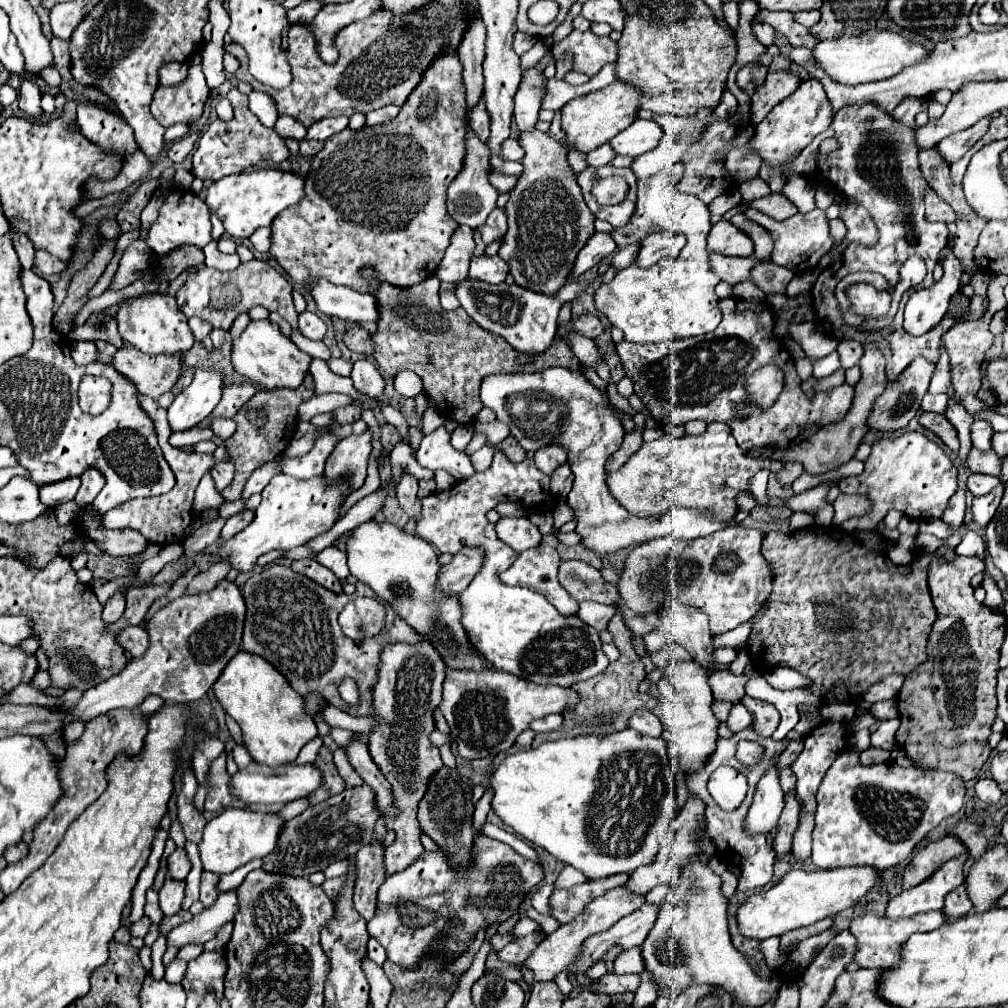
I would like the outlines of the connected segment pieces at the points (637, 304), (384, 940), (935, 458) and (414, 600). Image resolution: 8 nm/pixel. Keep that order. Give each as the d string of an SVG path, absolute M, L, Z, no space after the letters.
M674 191L674 197L668 201L668 215L676 229L688 239L680 257L662 259L650 269L630 265L618 271L610 283L602 283L594 293L596 309L608 319L610 325L624 331L626 341L676 341L682 337L710 333L720 323L720 297L714 293L714 287L720 283L720 277L714 277L706 253L710 211L696 197Z
M476 837L472 847L472 865L468 873L454 873L448 865L446 853L424 851L420 859L382 883L376 897L376 915L366 923L370 937L374 937L388 953L388 959L404 969L416 969L422 953L432 947L434 939L448 933L464 943L476 935L480 927L504 923L518 911L522 897L544 879L542 867L536 861L524 859L512 847L496 841Z
M902 433L896 439L880 439L872 445L872 453L864 463L864 473L838 483L844 495L864 495L872 501L872 509L862 517L852 517L842 523L844 531L870 531L886 517L890 509L898 509L912 519L942 517L950 497L956 493L956 467L950 457L922 433Z
M366 521L352 529L346 539L346 555L350 573L370 585L376 595L390 603L390 607L412 625L412 629L430 639L440 657L444 659L448 669L474 669L484 671L490 669L482 657L470 645L464 627L460 623L460 605L458 597L440 597L436 587L436 577L440 571L438 555L434 547L420 539L418 535L408 535L396 525L384 521Z

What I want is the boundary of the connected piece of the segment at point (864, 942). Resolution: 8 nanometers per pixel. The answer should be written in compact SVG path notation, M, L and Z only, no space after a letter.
M940 911L934 913L918 913L914 917L902 921L890 921L888 917L880 917L876 913L862 913L850 923L850 933L858 941L858 949L854 953L854 961L864 969L886 969L886 965L894 965L900 959L900 945L916 931L932 931L946 923L946 917Z

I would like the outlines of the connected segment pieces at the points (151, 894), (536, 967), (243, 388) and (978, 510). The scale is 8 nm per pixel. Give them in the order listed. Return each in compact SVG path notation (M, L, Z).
M150 887L146 891L146 905L144 905L144 915L152 921L152 923L160 923L162 921L162 911L160 911L160 905L158 905L158 893L154 891L154 887Z
M616 887L610 893L596 897L572 923L560 925L554 933L550 933L536 949L534 953L522 963L524 967L528 967L534 973L534 981L554 981L554 977L558 973L562 973L572 961L574 957L580 953L582 949L582 941L594 933L600 933L604 929L608 929L610 925L614 925L620 917L640 909L640 905L644 905L644 895L630 895L626 893L624 887Z
M234 383L226 385L222 391L222 401L216 405L212 415L200 423L200 427L210 427L212 417L234 417L236 411L256 393L256 387L252 383Z
M998 483L990 493L982 495L982 497L974 497L974 505L972 505L972 515L974 515L974 521L980 525L980 527L986 527L990 523L990 519L994 517L998 505L1000 505L1000 499L1002 499L1002 493L1004 493L1006 485L1004 483Z

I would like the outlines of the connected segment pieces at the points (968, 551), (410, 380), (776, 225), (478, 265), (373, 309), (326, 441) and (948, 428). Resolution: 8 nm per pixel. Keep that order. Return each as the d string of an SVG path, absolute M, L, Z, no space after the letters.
M966 523L956 533L962 535L962 543L956 549L958 555L964 555L964 557L972 555L972 557L978 557L978 559L984 561L984 557L986 557L986 541L982 539L982 535L972 531L972 529L968 529Z
M402 371L400 375L396 375L394 379L394 389L402 395L402 397L416 397L422 393L422 381L418 375L414 375L412 371Z
M748 209L746 217L756 221L758 225L762 225L774 239L774 251L772 251L772 263L782 265L794 273L804 273L810 271L818 265L820 257L826 255L832 247L832 237L828 231L828 221L826 215L822 215L820 209L814 209L810 213L796 213L784 221L776 221L768 215L764 215L758 209Z
M474 257L470 263L470 271L468 271L468 279L478 279L478 281L486 281L490 285L500 285L504 283L508 275L508 265L500 259L500 257Z
M316 279L312 287L306 285L306 289L316 301L318 311L324 315L338 317L348 323L378 319L378 305L370 293L358 293L348 287L332 285L326 279Z
M332 431L322 433L314 447L302 455L302 457L280 457L280 473L296 477L296 479L310 479L310 477L318 477L324 473L324 463L328 459L328 455L334 451L336 445L336 437L332 435Z
M922 413L918 417L918 423L926 429L930 429L934 435L938 435L944 445L950 449L950 451L958 451L960 443L958 443L958 435L956 435L956 429L950 425L950 421L944 417L944 415L938 415L938 413Z

